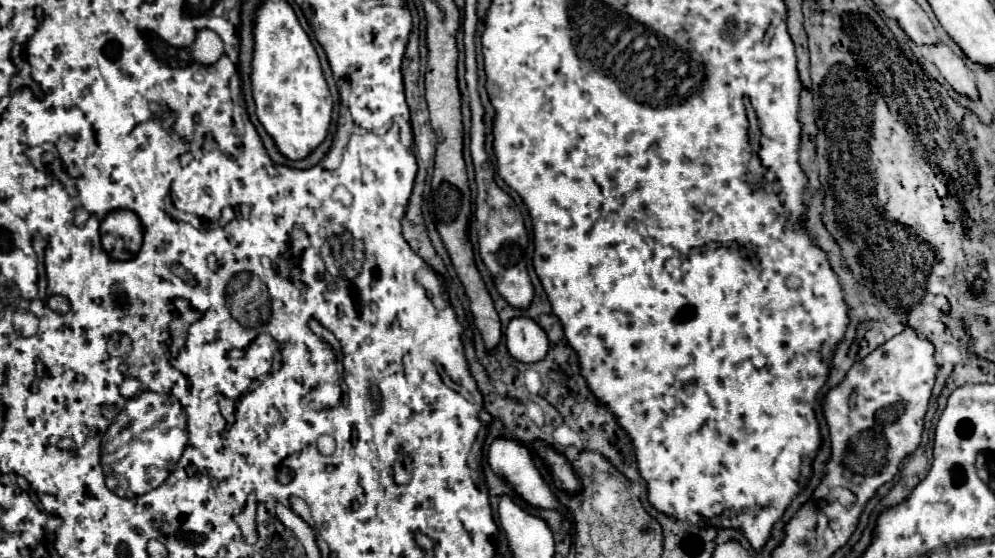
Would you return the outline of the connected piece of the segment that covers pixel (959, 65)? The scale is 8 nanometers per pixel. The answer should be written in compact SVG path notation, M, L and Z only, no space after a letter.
M936 42L936 44L930 44L928 48L930 48L930 60L936 64L936 68L940 70L940 74L948 80L948 84L950 84L958 94L976 98L978 92L976 92L976 84L974 84L974 78L972 78L970 70L968 70L966 64L948 48L948 44Z

